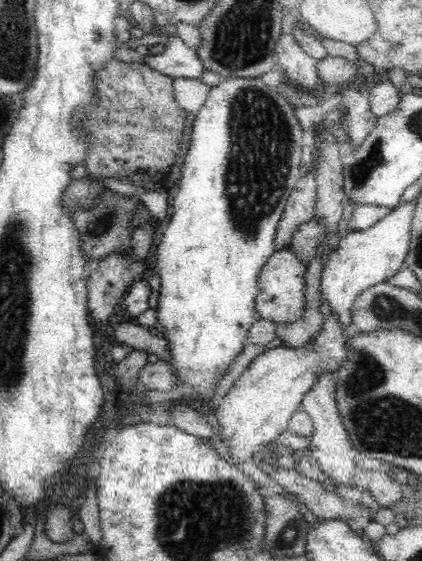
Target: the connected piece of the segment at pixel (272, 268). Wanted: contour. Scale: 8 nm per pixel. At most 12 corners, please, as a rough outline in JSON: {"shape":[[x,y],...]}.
{"shape":[[287,248],[258,280],[255,317],[275,326],[306,311],[307,268]]}

